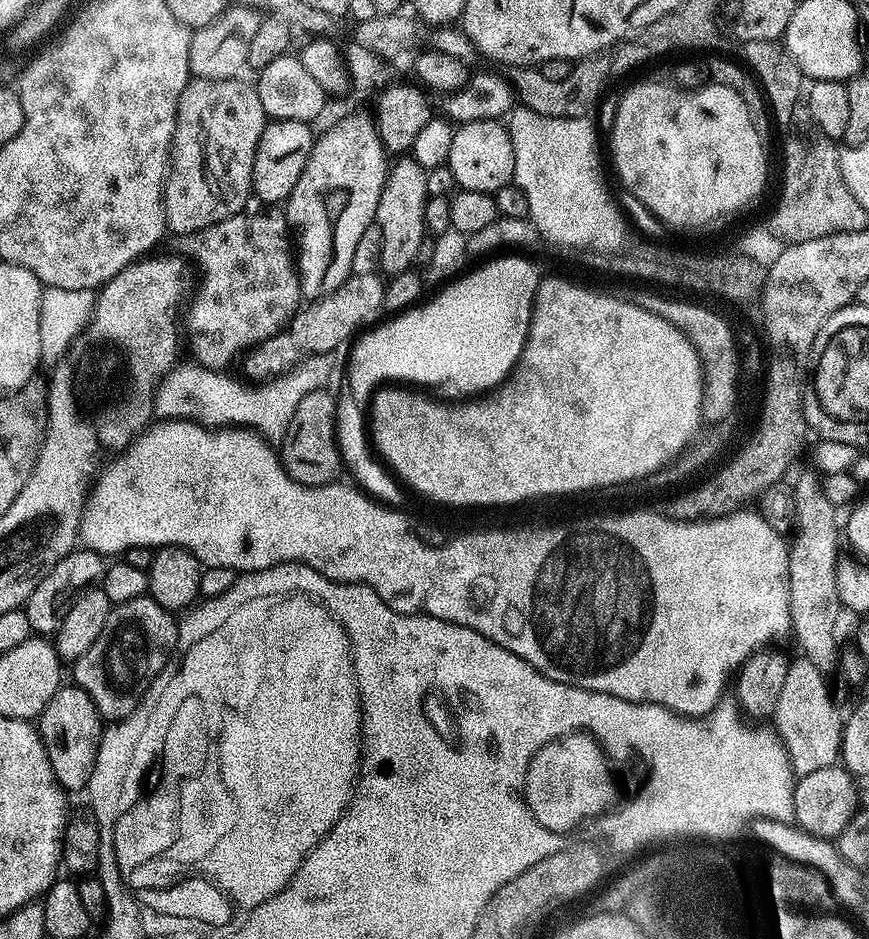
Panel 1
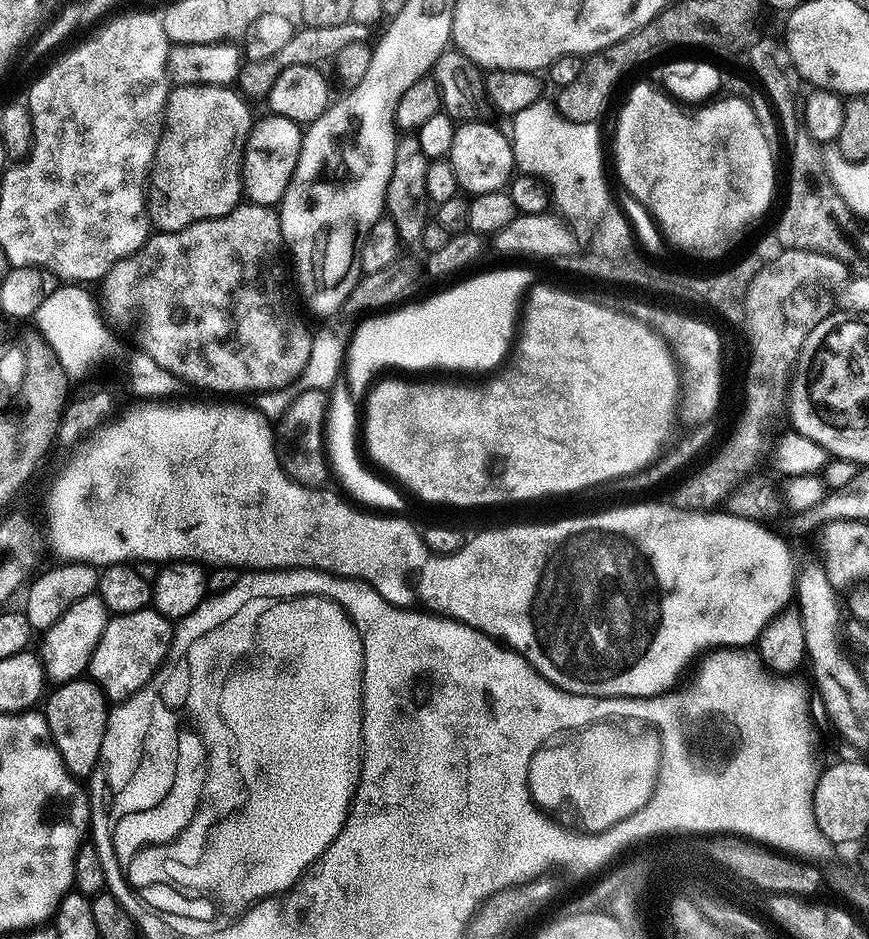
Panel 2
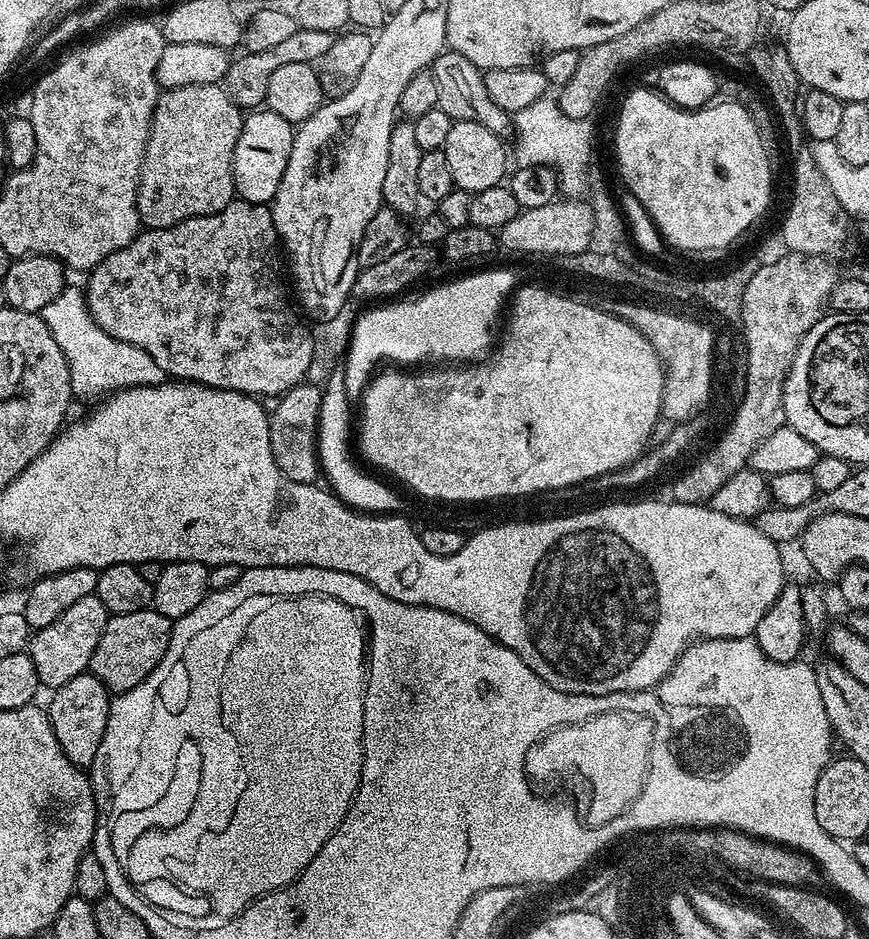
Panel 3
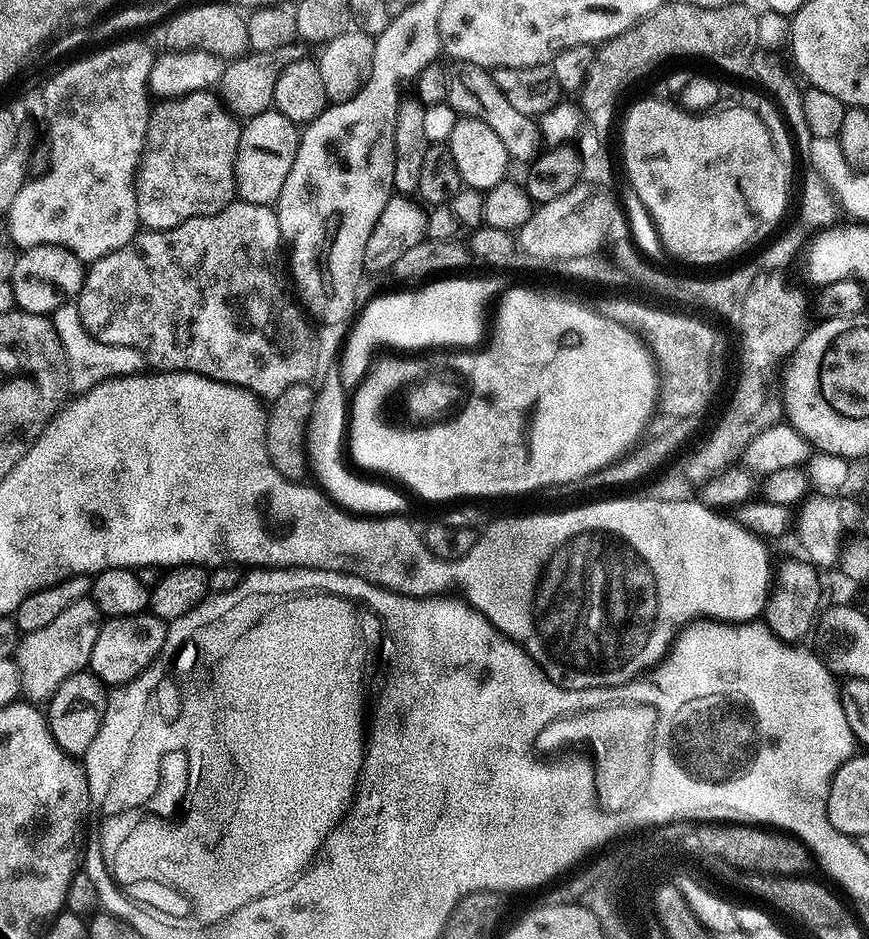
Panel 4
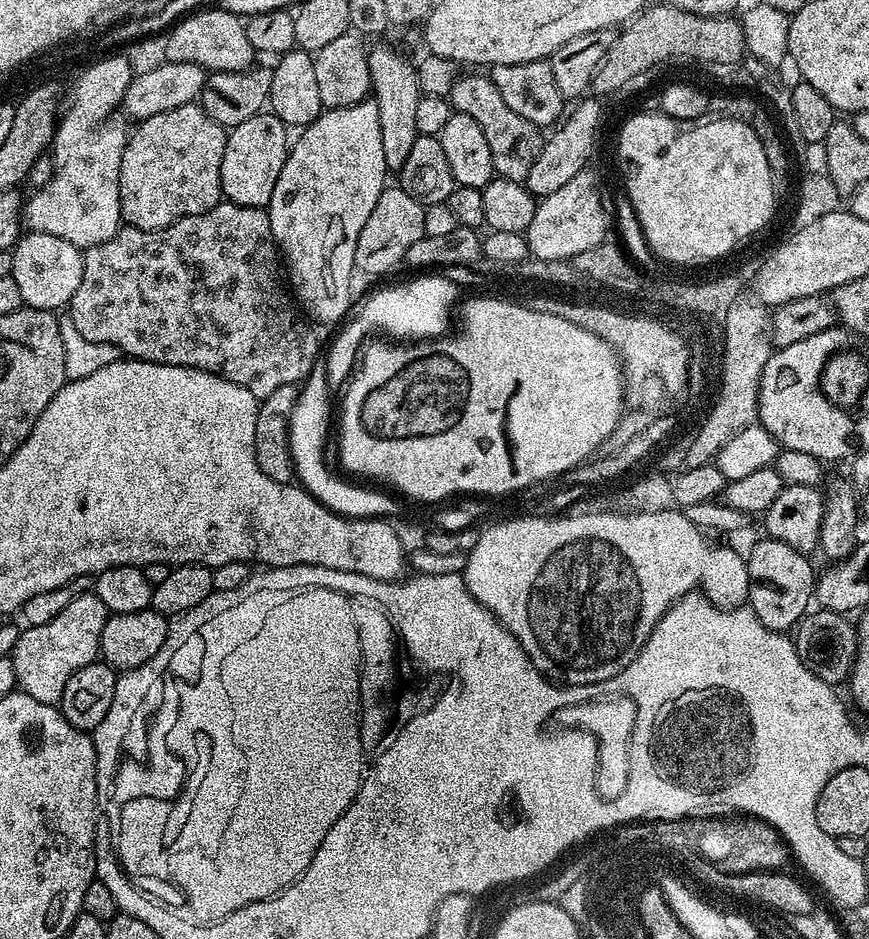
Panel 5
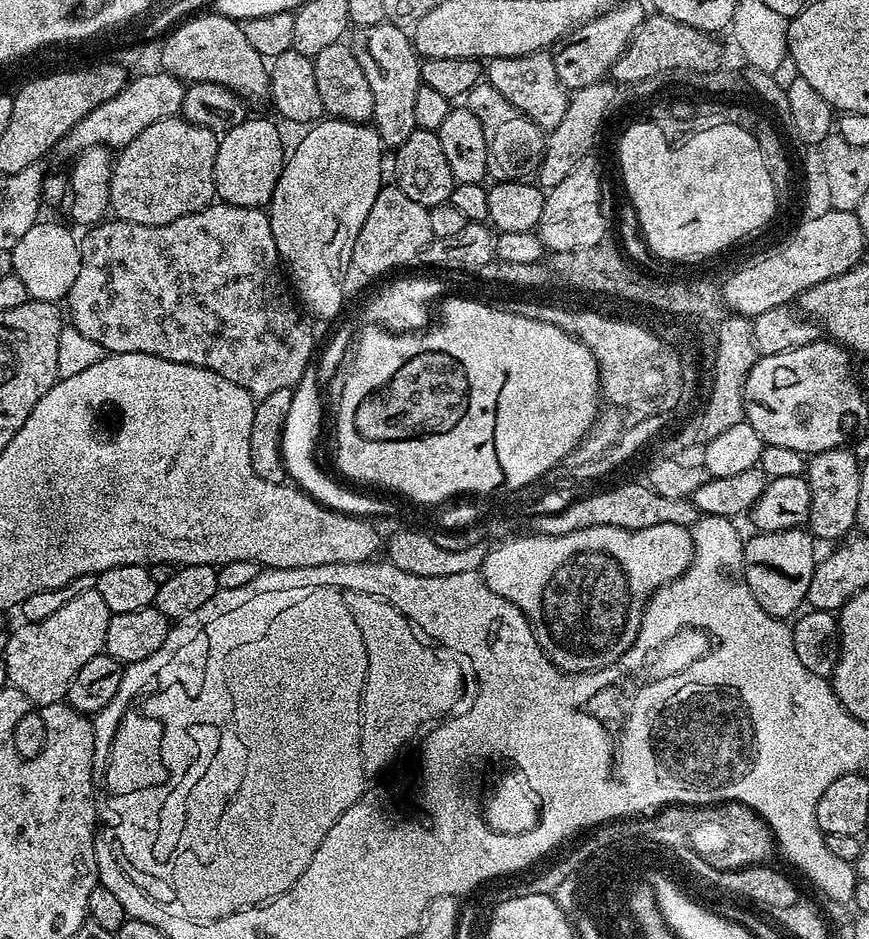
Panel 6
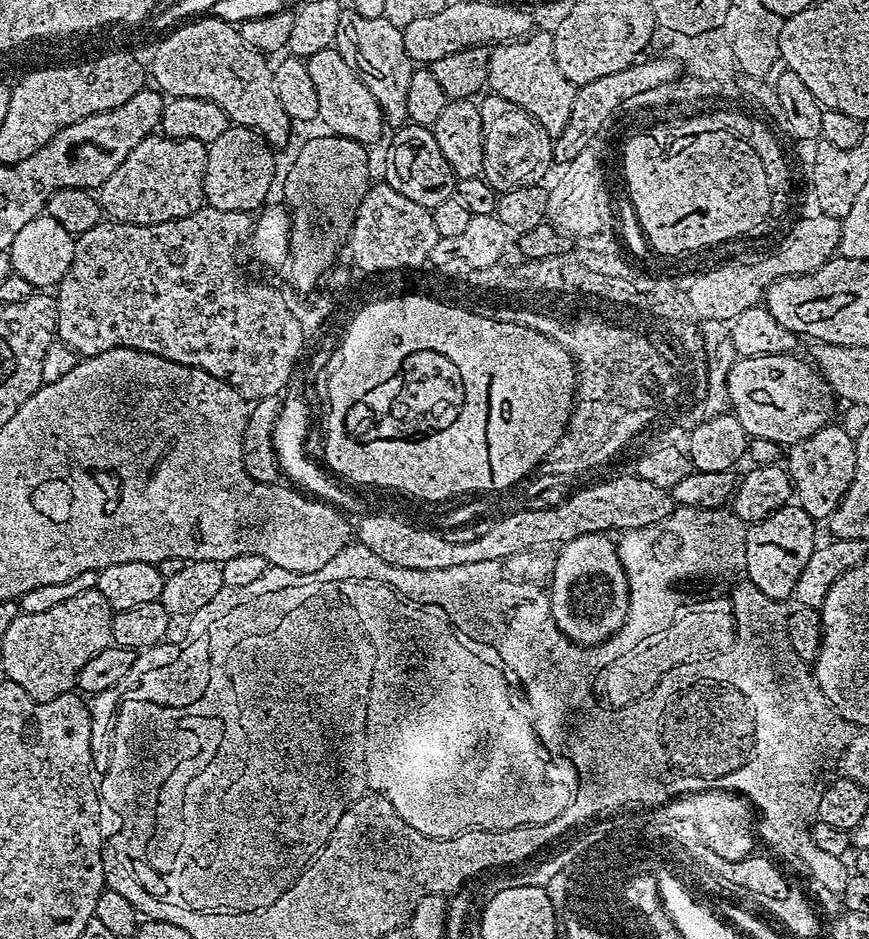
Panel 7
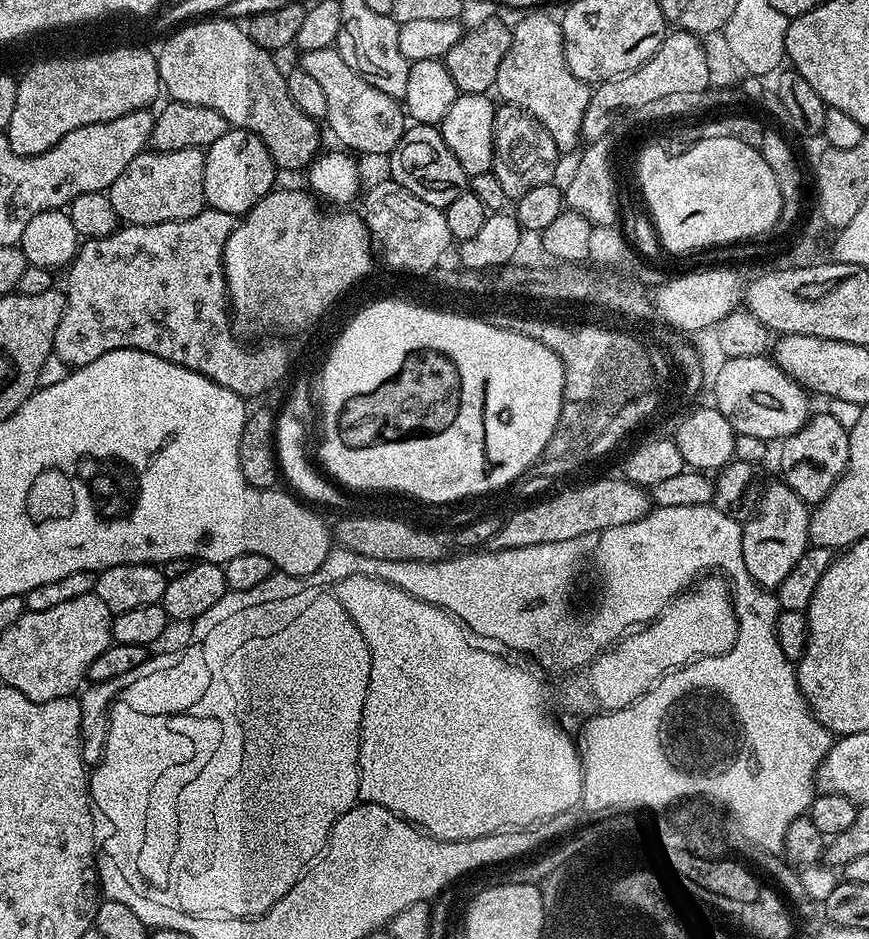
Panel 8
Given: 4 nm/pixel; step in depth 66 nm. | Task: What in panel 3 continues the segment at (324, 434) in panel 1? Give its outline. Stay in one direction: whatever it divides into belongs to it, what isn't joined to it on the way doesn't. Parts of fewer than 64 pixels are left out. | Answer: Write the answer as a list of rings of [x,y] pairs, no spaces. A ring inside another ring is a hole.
[[[316,382],[296,384],[275,401],[276,409],[271,409],[268,417],[270,426],[270,450],[278,470],[290,482],[316,484],[322,471],[317,452],[317,432],[319,430],[319,408],[322,406],[323,391]]]

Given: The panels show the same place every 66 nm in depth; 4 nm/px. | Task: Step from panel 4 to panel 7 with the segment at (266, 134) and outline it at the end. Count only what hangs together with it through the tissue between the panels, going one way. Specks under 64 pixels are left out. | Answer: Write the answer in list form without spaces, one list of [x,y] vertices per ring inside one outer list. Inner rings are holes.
[[[229,126],[208,149],[208,170],[205,195],[209,205],[218,210],[255,213],[265,207],[272,183],[276,180],[276,156],[269,144],[253,128]]]

